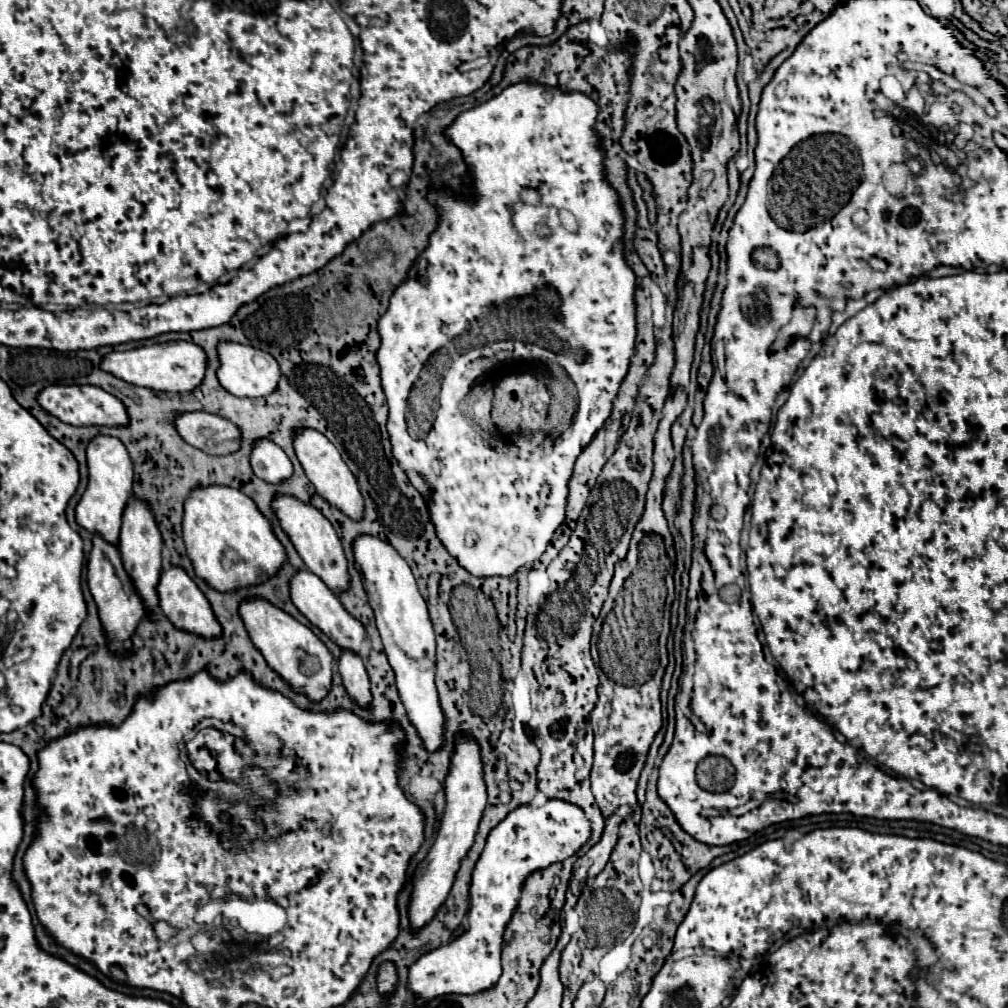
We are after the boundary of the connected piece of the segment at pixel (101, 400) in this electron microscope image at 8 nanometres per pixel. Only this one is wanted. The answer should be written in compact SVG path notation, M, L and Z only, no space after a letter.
M47 386L39 396L39 404L61 422L71 426L125 426L129 424L129 414L125 404L117 396L105 392L99 386Z

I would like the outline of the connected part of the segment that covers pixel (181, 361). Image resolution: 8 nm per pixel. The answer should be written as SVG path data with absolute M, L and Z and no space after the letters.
M165 342L155 346L141 346L125 352L111 352L103 358L101 368L129 384L145 386L159 392L193 392L205 378L207 356L205 350L193 342Z

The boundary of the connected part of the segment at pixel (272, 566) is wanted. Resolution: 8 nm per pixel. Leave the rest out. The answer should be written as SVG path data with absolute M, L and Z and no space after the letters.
M207 486L195 488L187 502L185 502L185 516L183 516L183 542L187 548L187 556L193 562L195 574L205 580L217 592L233 592L241 582L249 582L249 576L257 576L257 566L261 566L267 574L277 574L287 560L283 544L277 540L271 522L263 516L257 504L229 486Z

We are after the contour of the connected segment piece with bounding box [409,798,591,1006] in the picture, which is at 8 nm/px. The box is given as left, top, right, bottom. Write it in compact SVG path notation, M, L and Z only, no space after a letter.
M547 800L541 808L533 806L519 806L513 810L503 822L499 822L487 838L485 850L473 870L471 880L471 908L467 912L467 930L457 940L449 942L447 946L441 946L433 952L427 952L421 956L409 970L409 990L415 996L417 1006L427 1004L429 1000L443 996L443 994L477 994L481 990L491 988L499 976L501 976L501 942L503 942L503 930L507 922L511 920L517 898L521 894L521 886L529 874L535 870L543 870L555 862L561 862L569 856L573 856L591 836L591 824L581 808L575 804L563 802L563 800Z

